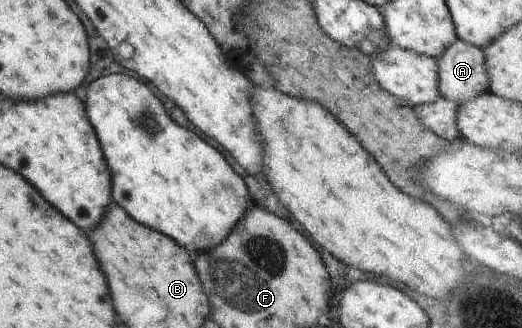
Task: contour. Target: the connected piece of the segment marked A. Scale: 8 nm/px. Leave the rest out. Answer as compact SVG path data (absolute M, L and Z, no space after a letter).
M456 40L437 64L440 96L462 104L490 91L485 55L479 47Z

